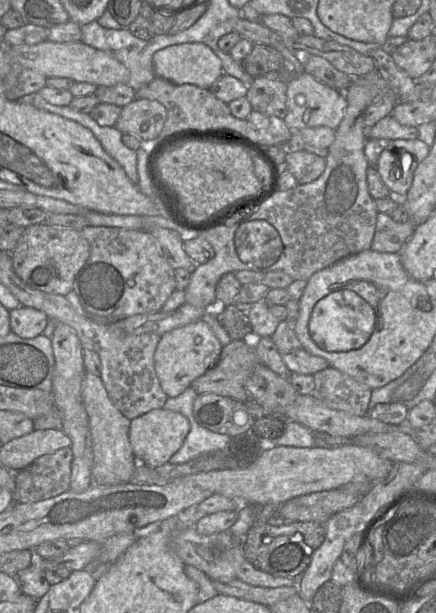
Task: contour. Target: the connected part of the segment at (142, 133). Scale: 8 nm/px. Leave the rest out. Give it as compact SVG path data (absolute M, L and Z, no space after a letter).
M136 98L122 108L115 127L123 134L133 134L144 144L157 138L167 119L167 109L155 100Z

